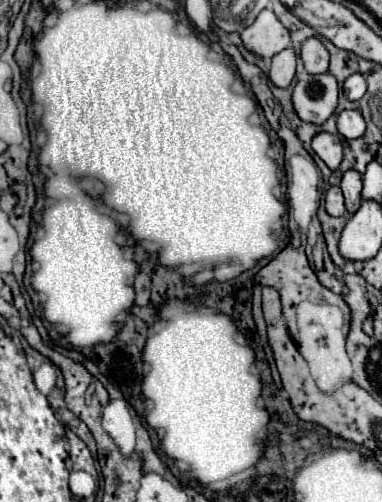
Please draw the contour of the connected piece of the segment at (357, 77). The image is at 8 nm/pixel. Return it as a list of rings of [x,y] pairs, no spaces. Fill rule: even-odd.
[[[354,73],[348,77],[348,81],[344,83],[344,95],[350,99],[350,101],[358,101],[362,99],[366,93],[366,81],[360,73]]]

